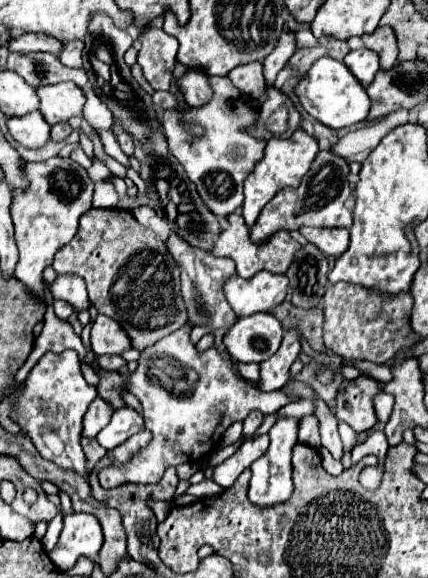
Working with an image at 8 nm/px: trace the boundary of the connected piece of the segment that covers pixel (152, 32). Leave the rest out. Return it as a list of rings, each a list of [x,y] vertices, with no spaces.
[[[149,26],[139,34],[139,42],[139,66],[143,68],[143,74],[149,80],[151,88],[171,90],[177,40],[173,40],[173,36],[165,34],[161,28]]]

